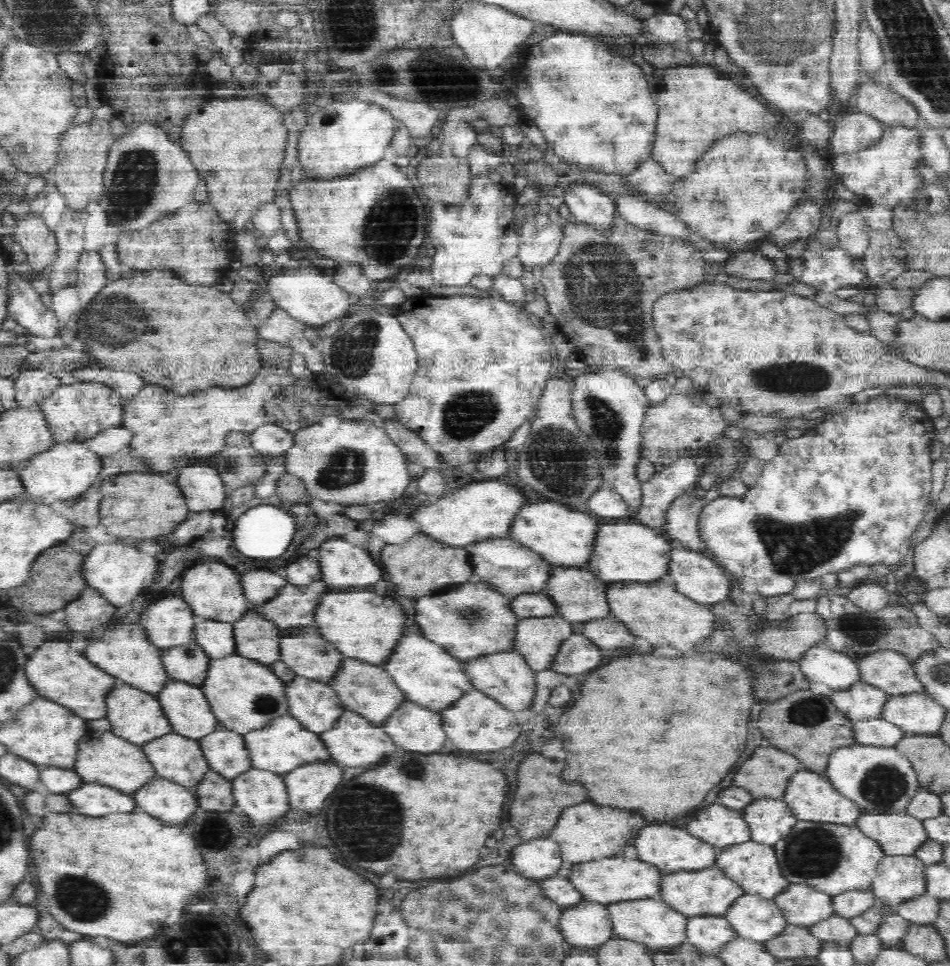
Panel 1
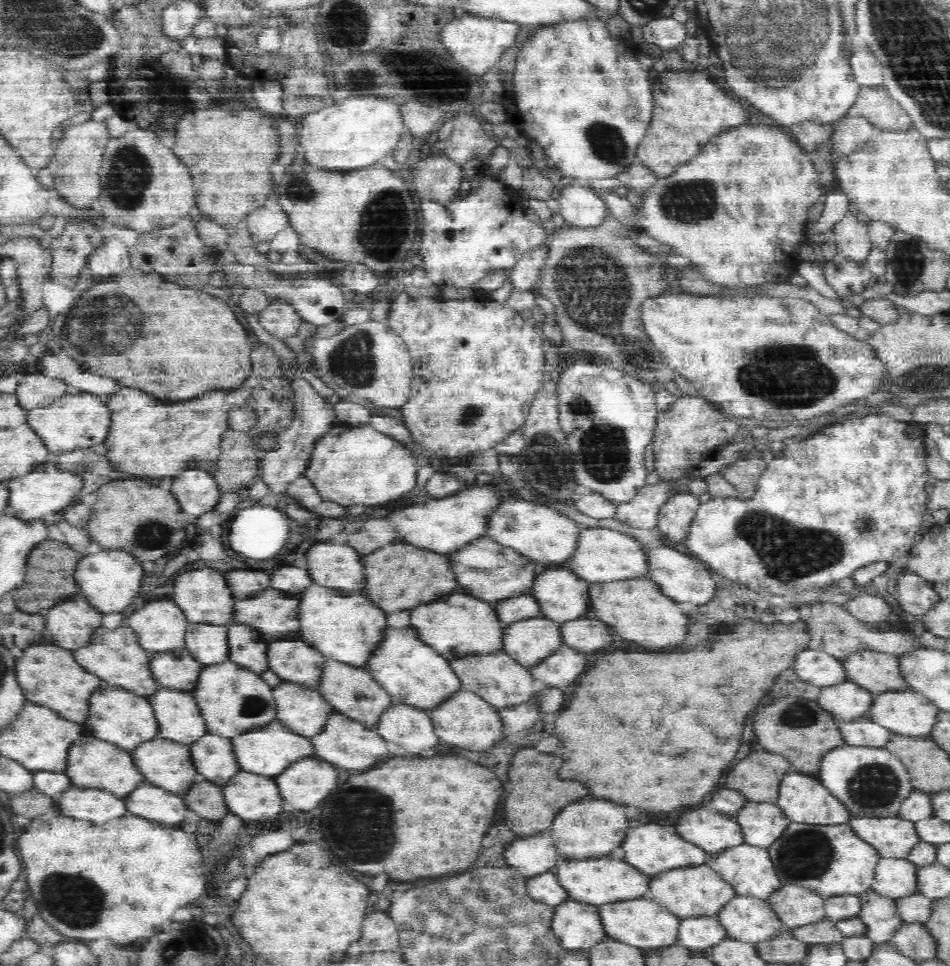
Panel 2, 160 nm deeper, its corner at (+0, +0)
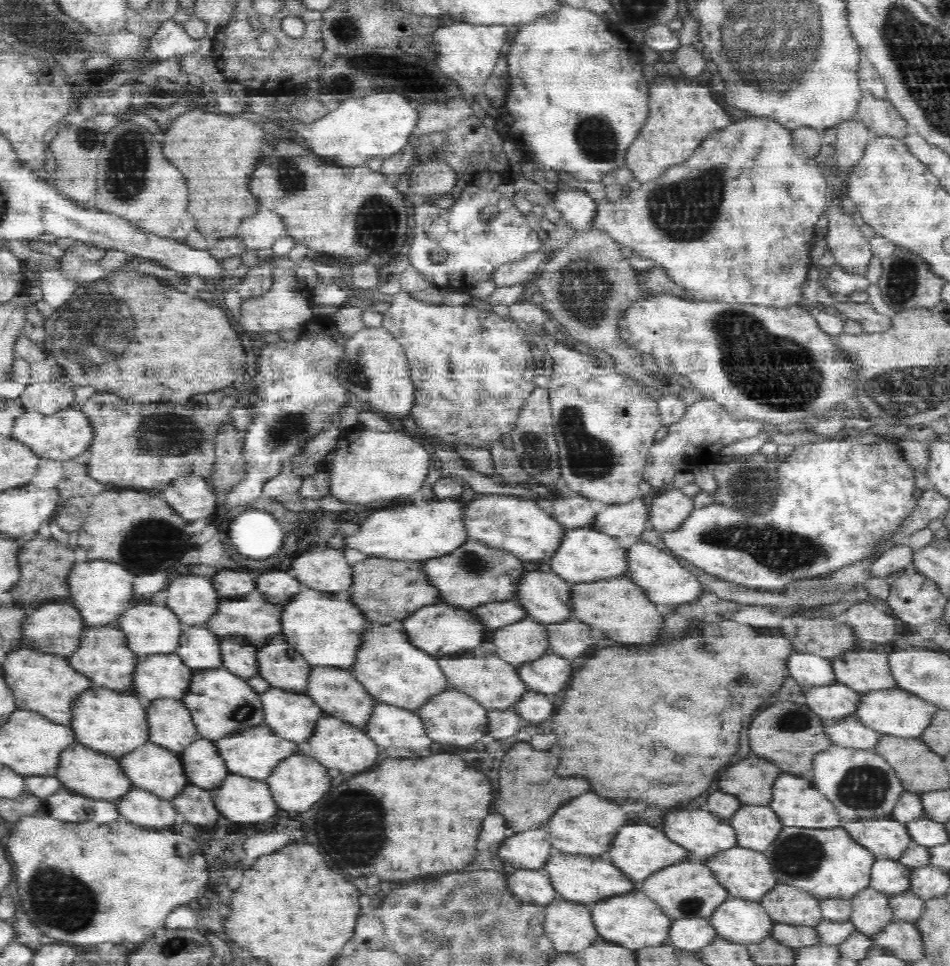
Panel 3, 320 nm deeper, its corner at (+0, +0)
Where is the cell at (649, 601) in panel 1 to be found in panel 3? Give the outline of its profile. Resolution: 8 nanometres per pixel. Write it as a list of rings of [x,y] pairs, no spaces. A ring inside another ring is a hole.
[[[630,576],[602,579],[593,583],[573,583],[574,620],[594,624],[606,630],[608,638],[628,644],[650,644],[660,638],[660,630],[666,622],[662,609],[646,596],[645,588]]]

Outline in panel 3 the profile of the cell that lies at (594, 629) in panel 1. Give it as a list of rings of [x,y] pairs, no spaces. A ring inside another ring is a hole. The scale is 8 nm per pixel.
[[[572,618],[561,623],[552,623],[548,625],[550,644],[553,645],[551,652],[572,659],[580,654],[584,654],[588,648],[592,648],[596,644],[596,638],[590,634],[590,624],[584,624],[581,620]]]

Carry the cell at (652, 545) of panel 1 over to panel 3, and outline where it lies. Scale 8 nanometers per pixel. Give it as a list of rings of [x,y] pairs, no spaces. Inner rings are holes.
[[[593,525],[569,529],[560,551],[549,561],[551,570],[572,583],[593,583],[602,579],[624,577],[632,565],[629,564],[629,550],[620,546],[620,540]]]

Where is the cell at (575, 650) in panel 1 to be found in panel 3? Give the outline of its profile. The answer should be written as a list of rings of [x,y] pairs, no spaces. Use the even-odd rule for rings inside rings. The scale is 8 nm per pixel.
[[[548,652],[541,659],[517,667],[528,691],[554,696],[566,688],[572,676],[572,662],[569,658]]]

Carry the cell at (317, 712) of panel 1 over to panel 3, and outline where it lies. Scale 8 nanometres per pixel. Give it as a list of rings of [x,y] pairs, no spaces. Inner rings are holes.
[[[270,686],[262,696],[265,705],[266,725],[270,725],[278,736],[288,740],[296,740],[301,744],[310,738],[316,730],[318,722],[322,719],[323,708],[306,692],[294,693],[292,689]]]

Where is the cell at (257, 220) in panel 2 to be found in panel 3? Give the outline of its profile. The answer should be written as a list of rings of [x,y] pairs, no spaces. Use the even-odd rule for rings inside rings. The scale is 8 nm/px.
[[[260,205],[257,212],[242,220],[236,235],[244,238],[248,249],[270,249],[277,238],[286,236],[288,230],[282,216],[267,206]]]

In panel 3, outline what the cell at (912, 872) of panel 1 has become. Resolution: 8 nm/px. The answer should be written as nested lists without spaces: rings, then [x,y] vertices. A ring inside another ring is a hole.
[[[876,859],[871,868],[870,888],[891,895],[910,891],[913,867],[894,859]]]

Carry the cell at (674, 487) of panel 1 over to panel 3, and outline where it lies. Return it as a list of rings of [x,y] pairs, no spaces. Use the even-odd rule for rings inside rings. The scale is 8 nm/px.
[[[642,494],[624,504],[607,505],[600,509],[593,526],[620,540],[622,548],[638,542],[639,536],[650,527],[652,495]]]

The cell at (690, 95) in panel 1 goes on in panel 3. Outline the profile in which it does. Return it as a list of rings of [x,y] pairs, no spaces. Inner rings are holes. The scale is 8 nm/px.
[[[669,75],[660,77],[650,88],[650,116],[628,150],[626,166],[630,167],[639,182],[654,180],[670,166],[686,162],[710,132],[722,130],[730,124],[730,114],[716,102],[708,86],[686,82],[682,78],[680,82],[674,82]]]

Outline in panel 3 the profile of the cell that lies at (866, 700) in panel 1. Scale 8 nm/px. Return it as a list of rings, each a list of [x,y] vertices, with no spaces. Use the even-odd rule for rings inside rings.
[[[834,682],[826,686],[809,687],[806,692],[808,707],[820,718],[842,718],[854,716],[862,706],[865,694],[850,685]]]

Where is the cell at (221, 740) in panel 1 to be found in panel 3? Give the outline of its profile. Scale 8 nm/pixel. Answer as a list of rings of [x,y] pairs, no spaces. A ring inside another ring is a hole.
[[[197,738],[180,753],[192,785],[215,792],[231,773],[214,740]]]

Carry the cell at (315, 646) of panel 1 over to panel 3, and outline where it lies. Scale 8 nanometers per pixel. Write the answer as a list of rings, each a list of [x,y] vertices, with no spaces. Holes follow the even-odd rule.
[[[273,640],[258,651],[259,674],[272,687],[307,691],[313,665],[289,641]]]

